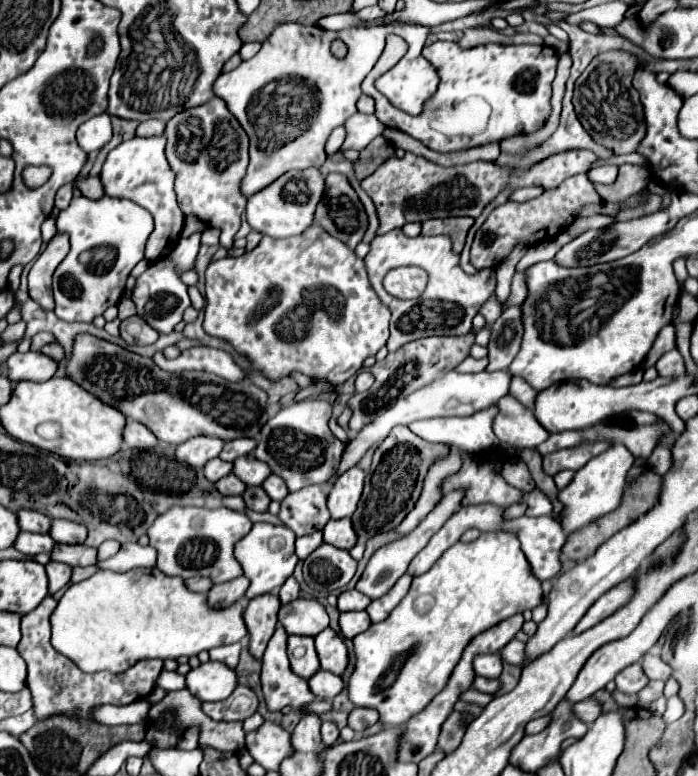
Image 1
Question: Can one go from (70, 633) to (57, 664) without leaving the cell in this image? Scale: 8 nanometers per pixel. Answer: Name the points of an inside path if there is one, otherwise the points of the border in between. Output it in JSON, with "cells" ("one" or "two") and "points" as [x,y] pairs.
{"cells":"two","points":[[58,602],[53,614],[50,616],[51,645],[61,655],[70,659],[83,673],[93,674],[100,673],[101,671],[113,673]]}

